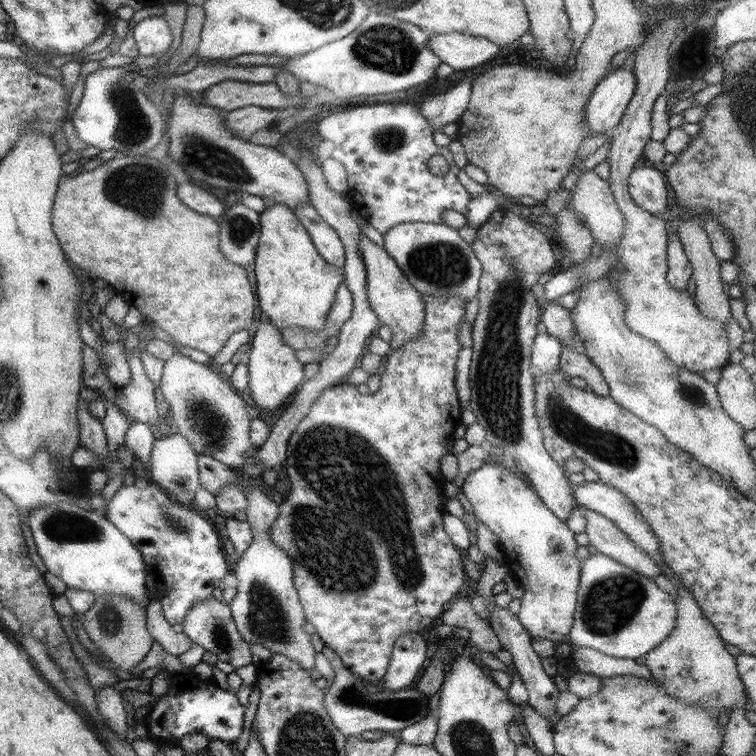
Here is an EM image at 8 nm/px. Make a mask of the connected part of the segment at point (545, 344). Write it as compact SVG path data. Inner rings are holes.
M537 333L530 348L530 367L533 376L556 374L560 354L561 346L554 336Z

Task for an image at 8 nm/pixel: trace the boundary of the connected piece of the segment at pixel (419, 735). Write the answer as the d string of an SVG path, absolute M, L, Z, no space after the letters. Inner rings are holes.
M439 691L428 698L430 714L423 721L411 724L399 732L399 740L412 746L429 745L434 742L436 734L436 707L438 706Z

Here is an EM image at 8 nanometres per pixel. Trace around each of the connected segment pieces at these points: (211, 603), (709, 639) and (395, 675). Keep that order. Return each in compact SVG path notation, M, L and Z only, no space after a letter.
M212 596L205 600L197 600L185 614L182 623L182 633L191 640L192 643L198 644L205 651L211 651L220 663L226 662L227 665L233 666L234 669L251 663L251 653L249 644L241 639L237 632L235 623L231 618L230 608L221 601Z
M674 585L677 608L675 627L665 641L659 642L644 654L645 666L651 678L667 696L681 700L683 705L708 712L711 719L724 721L732 709L743 710L745 693L735 666L735 657L726 650L727 645L719 637L717 629L703 617L691 593L682 585Z
M417 632L401 634L395 640L387 671L383 675L383 688L389 692L407 688L419 674L425 662L427 646Z

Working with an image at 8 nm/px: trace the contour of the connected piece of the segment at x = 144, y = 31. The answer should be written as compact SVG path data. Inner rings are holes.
M162 16L143 18L132 29L133 40L141 56L160 57L171 44L171 32Z

